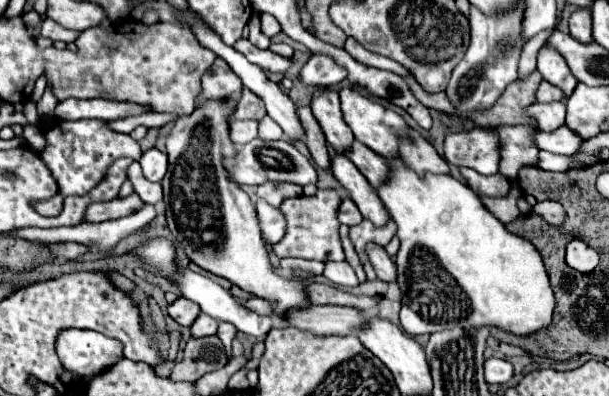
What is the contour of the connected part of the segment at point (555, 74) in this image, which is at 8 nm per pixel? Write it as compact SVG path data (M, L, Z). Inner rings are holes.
M543 47L539 51L537 57L537 71L543 75L545 81L549 81L551 85L559 87L565 97L563 101L567 101L567 97L573 93L573 89L577 87L577 79L571 75L571 71L567 69L567 63L563 61L563 57L559 57L551 47Z

